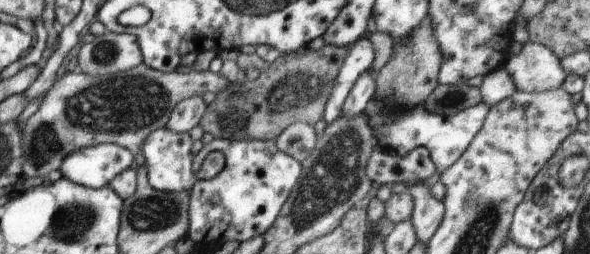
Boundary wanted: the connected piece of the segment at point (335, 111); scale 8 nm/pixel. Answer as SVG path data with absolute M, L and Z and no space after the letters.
M369 38L358 39L349 47L349 53L343 61L343 67L335 79L335 87L333 87L324 109L323 118L327 127L339 119L343 103L355 85L355 81L371 67L371 63L375 59L375 49Z

